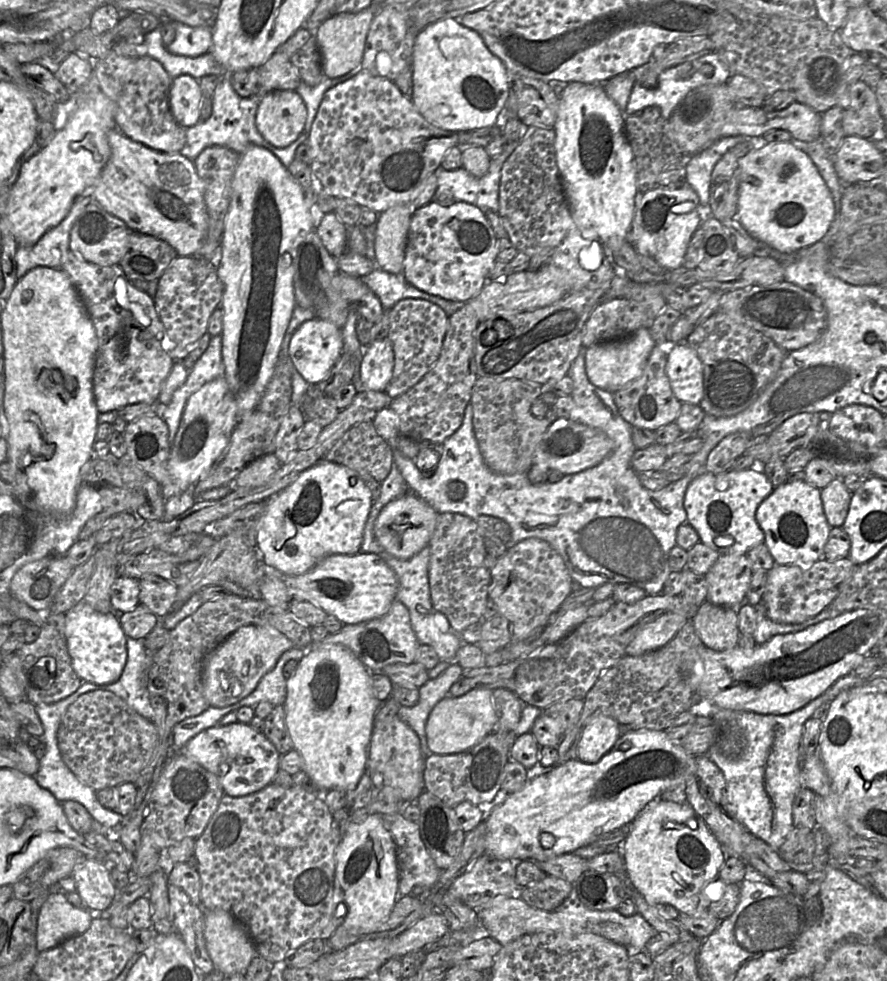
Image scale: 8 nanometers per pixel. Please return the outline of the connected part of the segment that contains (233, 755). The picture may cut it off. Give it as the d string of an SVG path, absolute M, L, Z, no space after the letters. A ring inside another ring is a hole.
M235 722L229 725L210 727L193 737L181 750L205 769L215 774L224 793L232 797L242 797L258 792L272 784L280 770L279 762L283 754L264 735L247 723Z

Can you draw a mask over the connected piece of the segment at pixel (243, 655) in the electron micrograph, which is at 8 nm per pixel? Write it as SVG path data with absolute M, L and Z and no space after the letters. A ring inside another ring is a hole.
M261 625L240 627L203 660L202 684L210 706L223 708L248 696L281 655L293 647L294 643L275 629Z

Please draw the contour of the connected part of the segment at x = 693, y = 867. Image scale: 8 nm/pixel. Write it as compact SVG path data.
M655 799L632 823L632 828L622 846L616 848L624 860L625 874L630 886L652 905L670 904L680 914L699 915L710 905L705 888L721 880L720 870L726 859L722 846L709 830L703 818L686 801L676 803Z

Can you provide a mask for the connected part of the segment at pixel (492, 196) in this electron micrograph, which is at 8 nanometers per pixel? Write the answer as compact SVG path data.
M520 142L509 143L511 145L500 155L491 158L487 173L480 178L472 176L462 167L453 171L439 167L433 173L437 177L437 190L433 201L440 195L448 195L453 197L455 202L477 206L483 213L488 211L497 213L501 168Z

